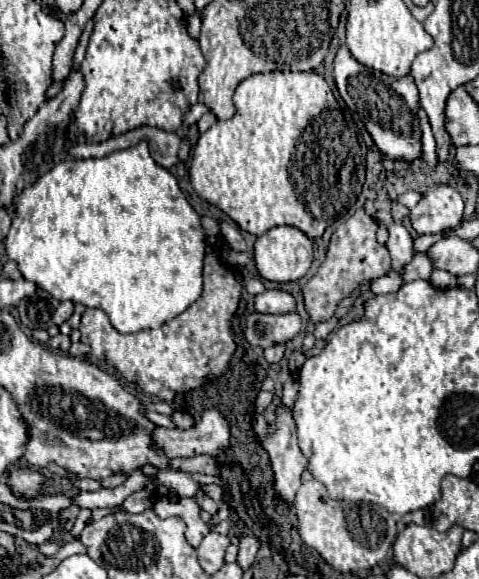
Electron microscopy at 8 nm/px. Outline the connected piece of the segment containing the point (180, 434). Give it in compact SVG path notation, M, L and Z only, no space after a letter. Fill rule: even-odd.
M205 410L203 418L189 430L177 428L155 428L153 434L155 450L163 450L167 458L177 456L215 456L229 446L229 424L217 410Z

